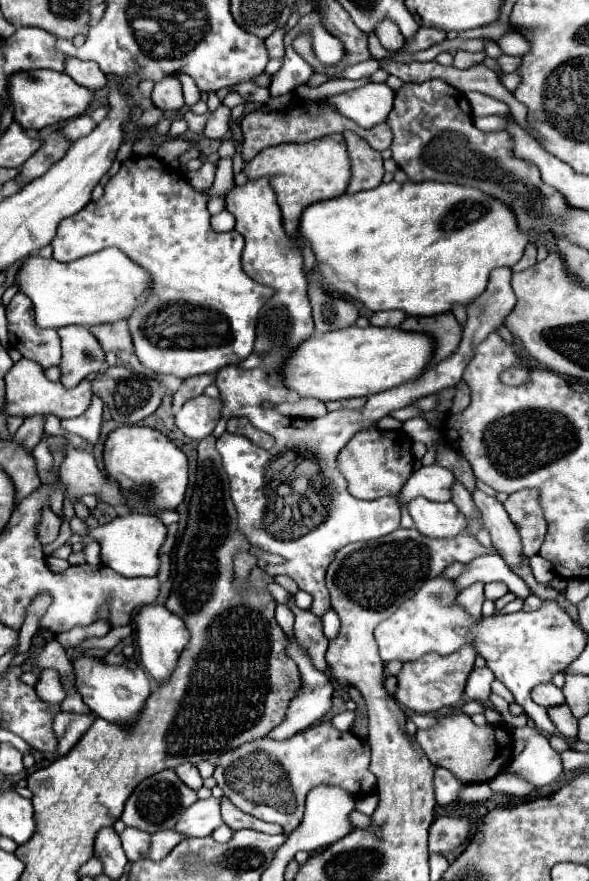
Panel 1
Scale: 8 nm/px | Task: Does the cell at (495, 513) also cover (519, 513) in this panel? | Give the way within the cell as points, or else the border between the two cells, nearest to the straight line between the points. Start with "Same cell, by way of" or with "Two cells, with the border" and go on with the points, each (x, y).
Two cells, with the border (503, 503), (510, 521), (514, 523), (520, 534), (523, 552), (527, 558)

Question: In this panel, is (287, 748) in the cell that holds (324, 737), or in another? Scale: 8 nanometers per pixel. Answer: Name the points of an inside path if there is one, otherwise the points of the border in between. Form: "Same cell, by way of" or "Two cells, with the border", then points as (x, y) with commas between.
Same cell, by way of (297, 748)

